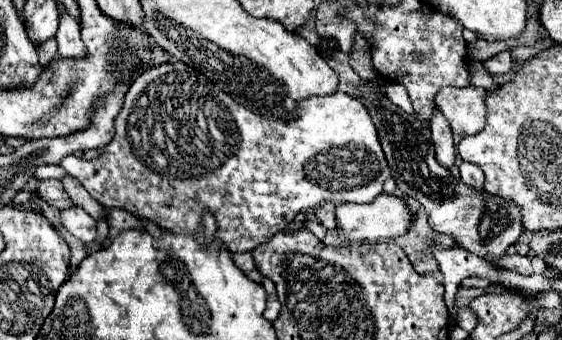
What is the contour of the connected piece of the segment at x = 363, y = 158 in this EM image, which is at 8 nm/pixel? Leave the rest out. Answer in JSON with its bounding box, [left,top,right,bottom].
[61,61,391,253]

